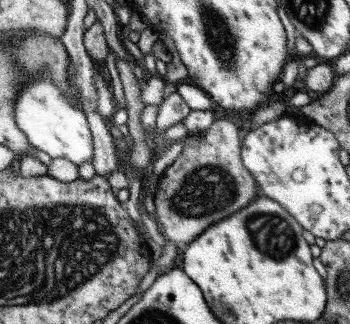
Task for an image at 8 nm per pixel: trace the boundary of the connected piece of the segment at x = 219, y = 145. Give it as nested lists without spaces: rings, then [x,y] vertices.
[[[215,120],[209,130],[199,134],[199,142],[183,146],[179,156],[167,170],[163,170],[153,192],[157,224],[163,236],[175,244],[189,244],[213,222],[223,220],[229,212],[237,212],[251,200],[259,198],[259,184],[255,184],[241,160],[239,130],[229,120]]]

